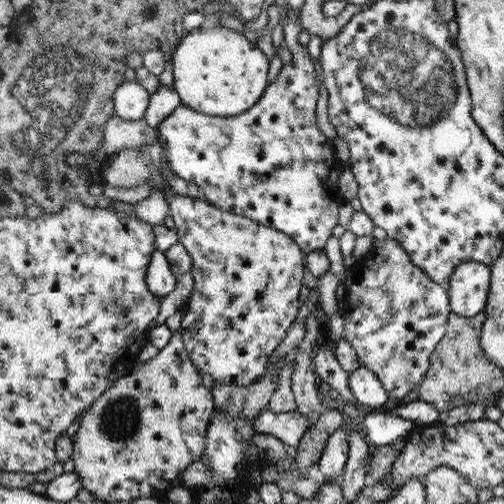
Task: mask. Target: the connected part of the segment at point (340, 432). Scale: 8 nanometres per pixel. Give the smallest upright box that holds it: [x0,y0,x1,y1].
[318,425,349,481]

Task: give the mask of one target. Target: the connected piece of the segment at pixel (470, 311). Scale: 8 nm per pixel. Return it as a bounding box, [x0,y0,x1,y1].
[448,262,492,317]

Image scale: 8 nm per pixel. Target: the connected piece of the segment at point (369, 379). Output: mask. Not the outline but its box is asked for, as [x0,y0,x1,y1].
[349,364,389,413]

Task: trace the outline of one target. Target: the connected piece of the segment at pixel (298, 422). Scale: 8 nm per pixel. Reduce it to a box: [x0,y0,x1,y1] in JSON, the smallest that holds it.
[253,410,310,464]

